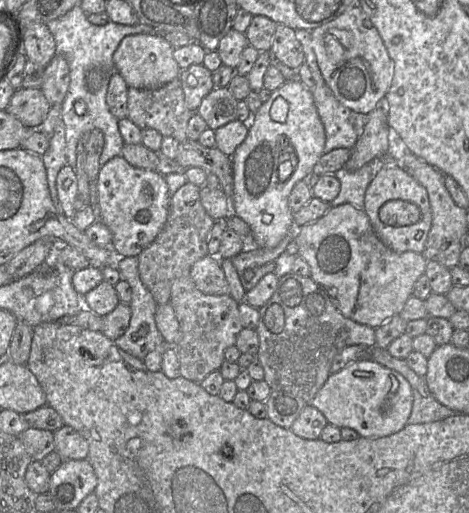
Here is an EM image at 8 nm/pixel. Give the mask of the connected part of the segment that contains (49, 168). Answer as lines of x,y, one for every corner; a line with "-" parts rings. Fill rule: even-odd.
62,119
56,123
53,134
50,136
49,148
41,156
44,163
50,198
59,214
64,214
58,198
56,179
59,171
67,165
65,125

